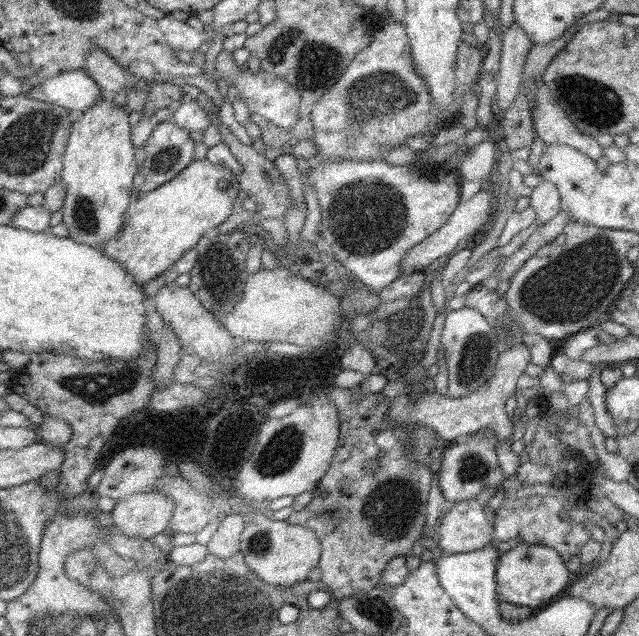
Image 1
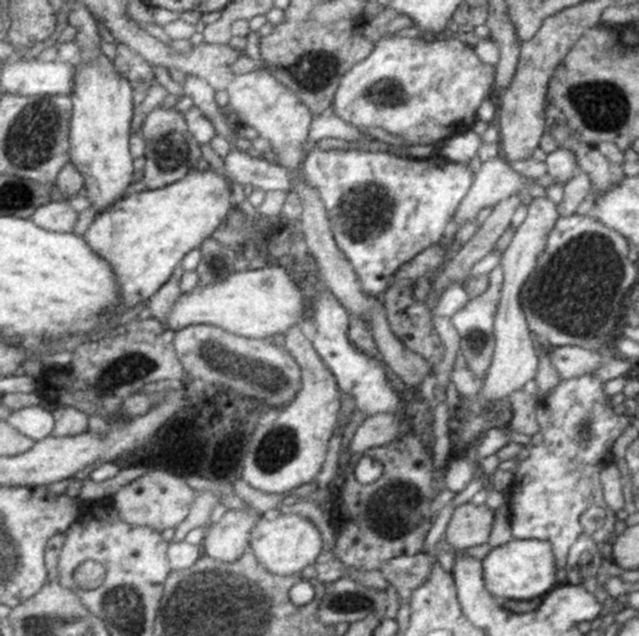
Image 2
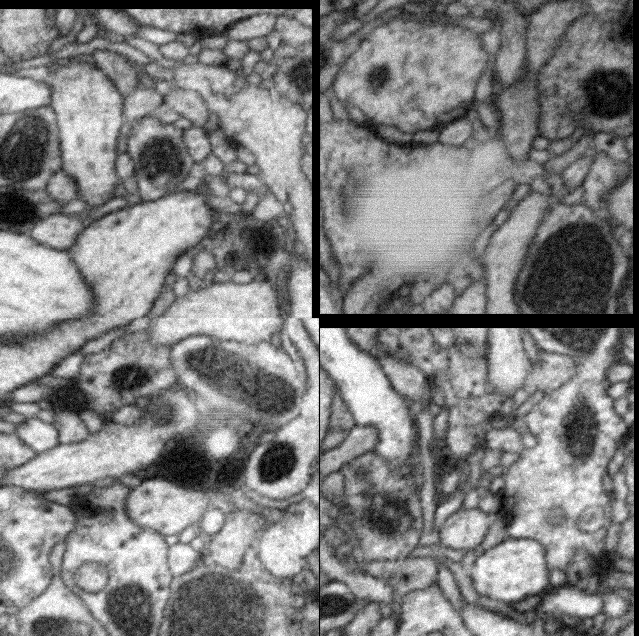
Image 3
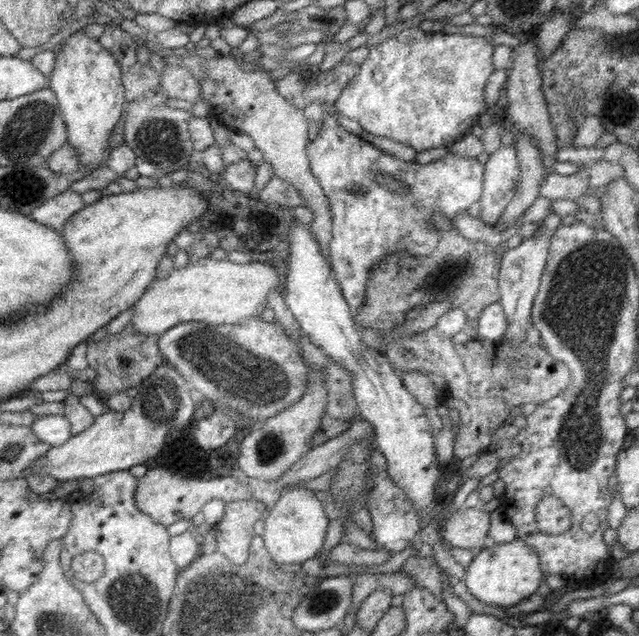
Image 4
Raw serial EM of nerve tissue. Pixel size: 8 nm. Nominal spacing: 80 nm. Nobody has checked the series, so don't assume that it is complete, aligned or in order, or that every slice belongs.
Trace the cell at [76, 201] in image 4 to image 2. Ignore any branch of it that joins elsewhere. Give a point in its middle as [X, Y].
[55, 216]

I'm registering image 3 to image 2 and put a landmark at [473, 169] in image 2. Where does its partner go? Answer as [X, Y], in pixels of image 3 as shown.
[463, 157]

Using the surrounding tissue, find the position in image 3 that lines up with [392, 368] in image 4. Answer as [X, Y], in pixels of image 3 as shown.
[385, 372]

